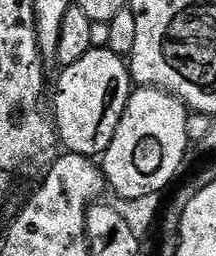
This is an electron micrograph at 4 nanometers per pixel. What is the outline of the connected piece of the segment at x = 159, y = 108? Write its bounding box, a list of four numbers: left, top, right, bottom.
[101,86,189,202]

